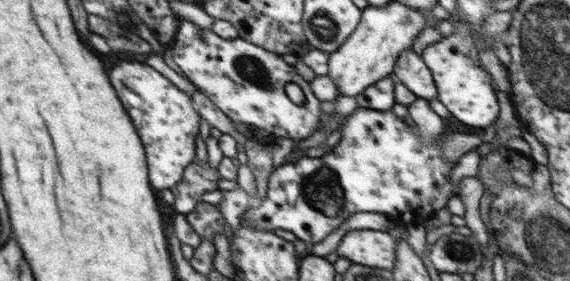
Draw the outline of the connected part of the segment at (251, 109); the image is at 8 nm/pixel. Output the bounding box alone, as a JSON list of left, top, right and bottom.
[171,20,329,145]

